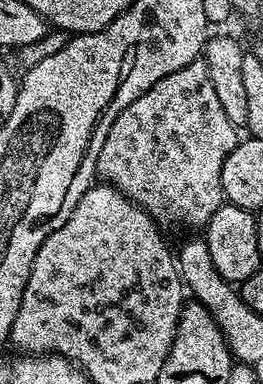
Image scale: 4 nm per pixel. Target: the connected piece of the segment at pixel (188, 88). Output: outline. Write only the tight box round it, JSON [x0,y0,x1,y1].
[96,58,238,229]

